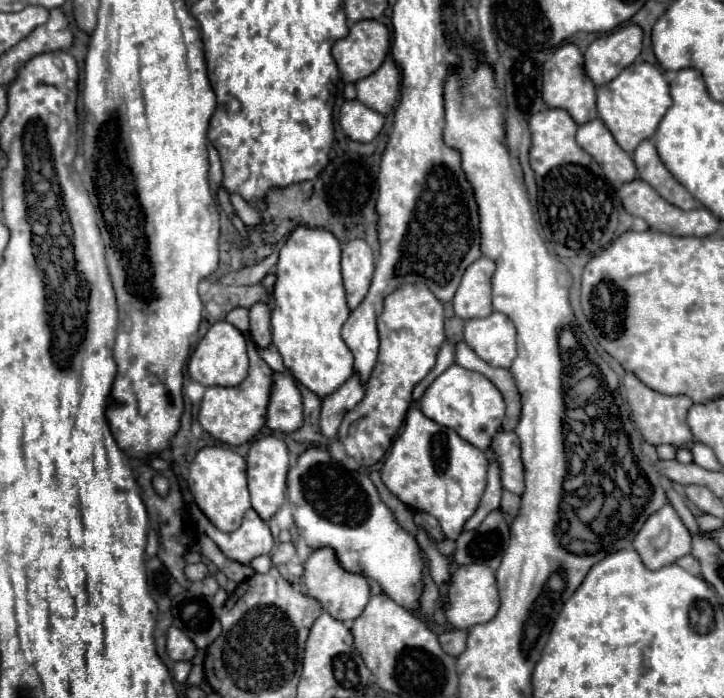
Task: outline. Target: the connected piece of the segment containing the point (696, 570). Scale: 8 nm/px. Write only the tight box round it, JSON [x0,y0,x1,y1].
[677,555,701,575]

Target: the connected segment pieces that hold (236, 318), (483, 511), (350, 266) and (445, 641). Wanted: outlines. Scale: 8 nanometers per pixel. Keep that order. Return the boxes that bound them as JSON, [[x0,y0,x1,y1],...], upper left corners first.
[[227,307,249,333],[465,461,501,531],[341,239,373,309],[439,629,467,657]]

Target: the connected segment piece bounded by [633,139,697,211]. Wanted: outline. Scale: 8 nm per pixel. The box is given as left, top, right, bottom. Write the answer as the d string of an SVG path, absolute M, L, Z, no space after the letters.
M649 139L643 141L633 153L633 161L639 169L639 177L643 181L647 181L653 189L657 189L657 193L661 193L661 197L665 201L669 201L671 205L685 209L685 211L689 211L697 205L693 195L663 165L653 141L649 141Z

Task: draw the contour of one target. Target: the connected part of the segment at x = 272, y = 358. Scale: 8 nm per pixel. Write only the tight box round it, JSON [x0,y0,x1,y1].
[257,347,285,371]

